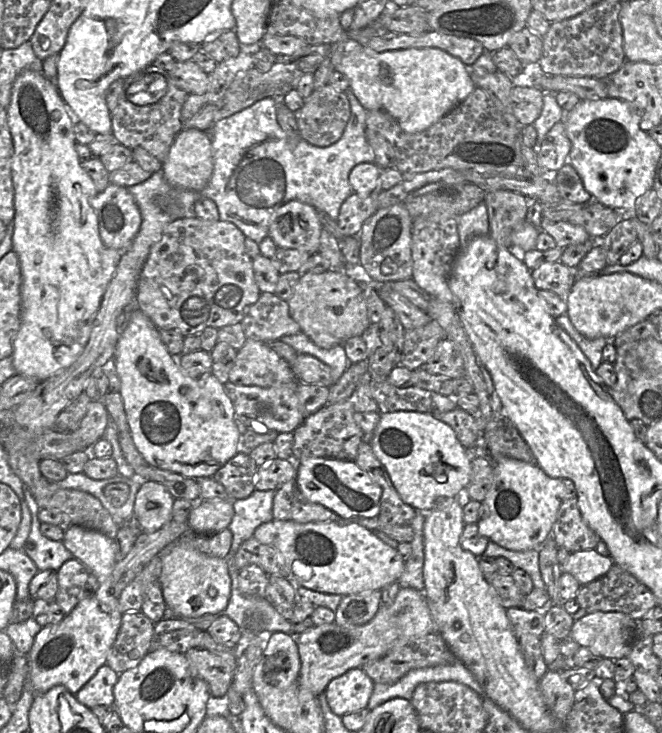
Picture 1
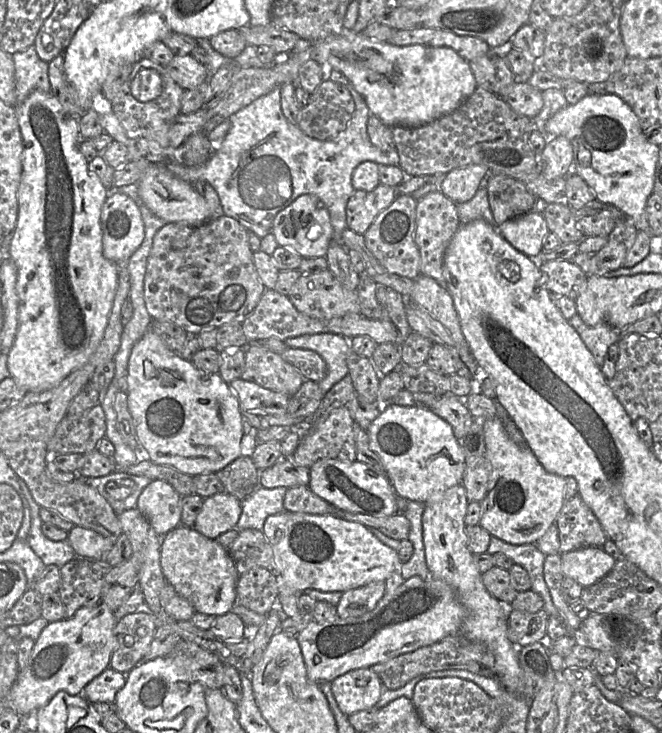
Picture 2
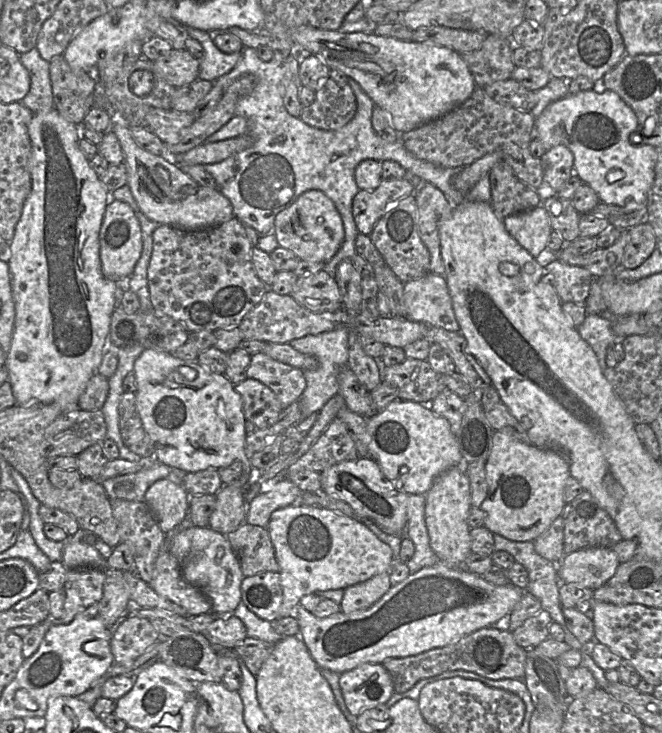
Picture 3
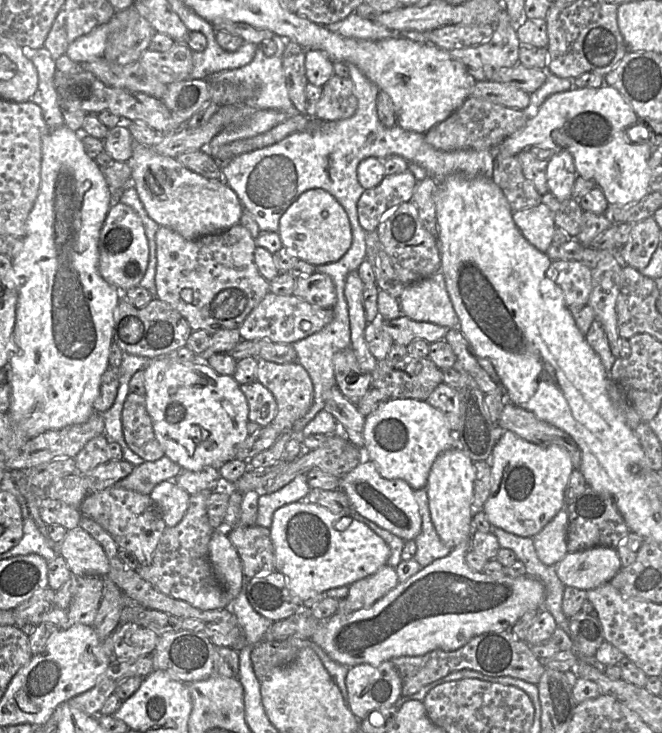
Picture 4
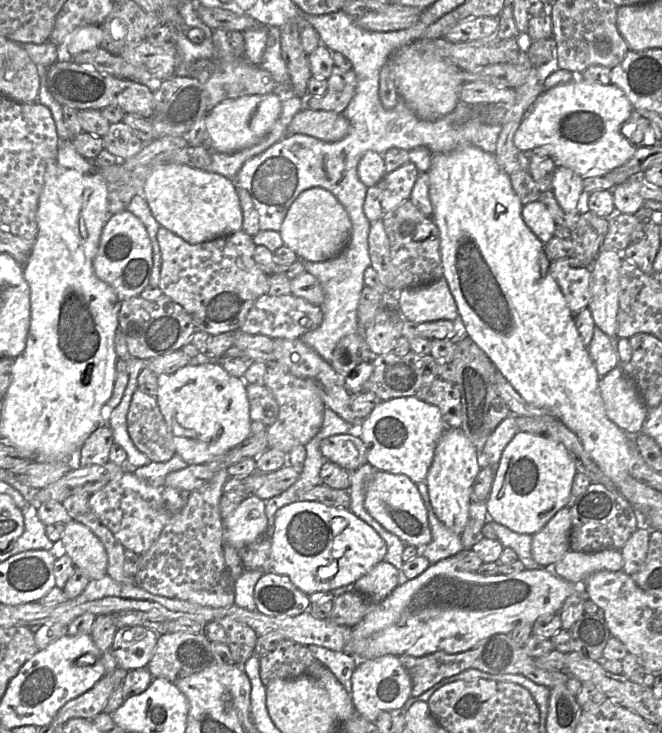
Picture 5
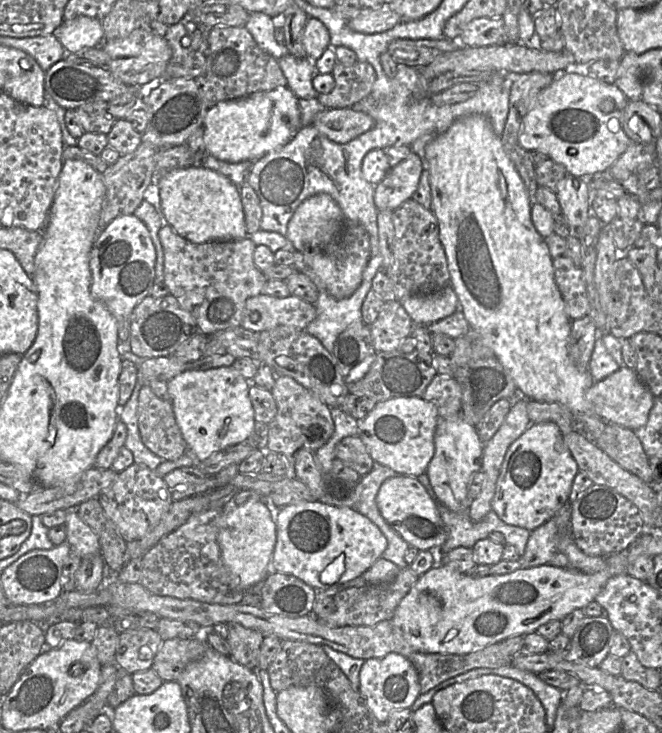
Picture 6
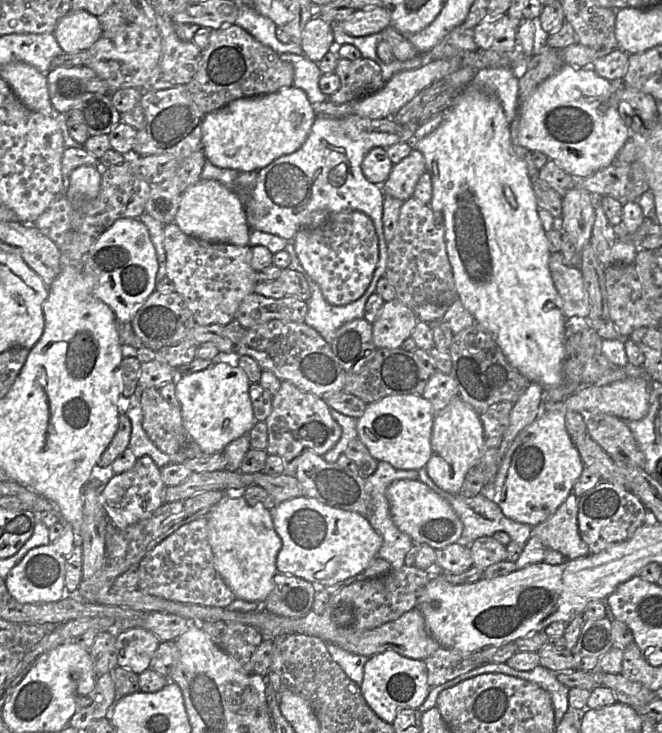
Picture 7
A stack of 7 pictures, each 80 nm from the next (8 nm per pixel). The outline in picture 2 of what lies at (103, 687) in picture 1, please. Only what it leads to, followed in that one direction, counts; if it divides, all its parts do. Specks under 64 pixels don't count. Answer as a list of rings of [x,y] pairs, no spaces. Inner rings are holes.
[[[108,667],[84,687],[81,695],[91,704],[114,703],[117,692],[125,683],[126,674]]]

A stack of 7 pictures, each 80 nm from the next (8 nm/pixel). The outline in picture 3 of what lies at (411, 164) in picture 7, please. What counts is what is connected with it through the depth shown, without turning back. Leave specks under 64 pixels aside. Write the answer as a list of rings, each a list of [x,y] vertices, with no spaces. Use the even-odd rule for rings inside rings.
[[[409,176],[404,179],[382,180],[373,191],[360,190],[352,202],[352,213],[358,231],[370,236],[383,215],[393,209],[400,199],[415,195],[415,192]]]

